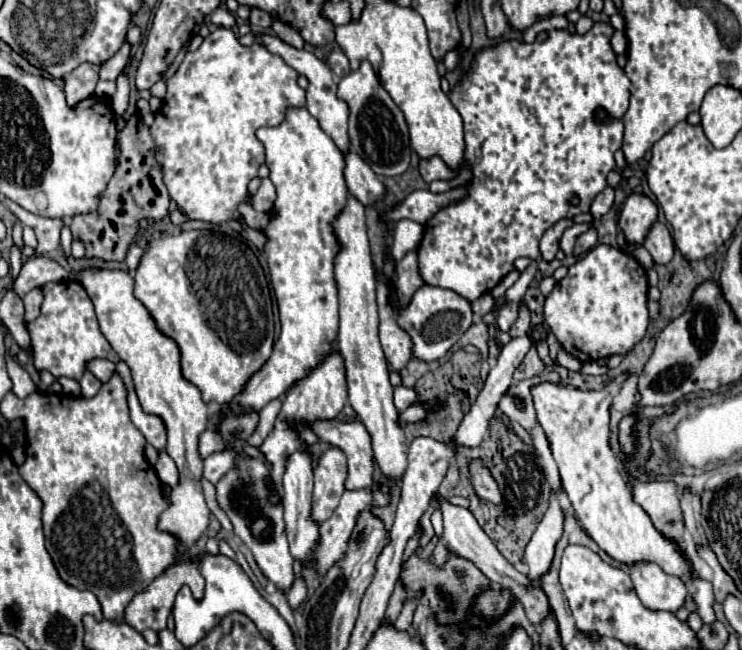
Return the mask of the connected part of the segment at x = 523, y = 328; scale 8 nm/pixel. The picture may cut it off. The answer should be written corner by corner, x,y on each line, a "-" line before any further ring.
520,302
518,320
510,328
510,336
520,336
520,332
528,332
528,328
530,328
530,310
528,310
528,306
524,302

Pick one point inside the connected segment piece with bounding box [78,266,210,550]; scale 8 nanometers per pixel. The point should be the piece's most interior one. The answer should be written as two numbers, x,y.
154,358

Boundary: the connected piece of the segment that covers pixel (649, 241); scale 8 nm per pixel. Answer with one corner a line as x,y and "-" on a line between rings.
654,222
642,244
654,258
656,264
668,264
674,256
674,242
668,228
662,222

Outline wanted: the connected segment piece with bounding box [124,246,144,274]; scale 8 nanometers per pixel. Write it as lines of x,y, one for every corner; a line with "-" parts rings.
130,246
128,250
126,250
126,266
128,266
128,272
132,274
134,270
136,270
136,264
140,262
140,256
144,254
144,250
142,248
138,248
138,246

